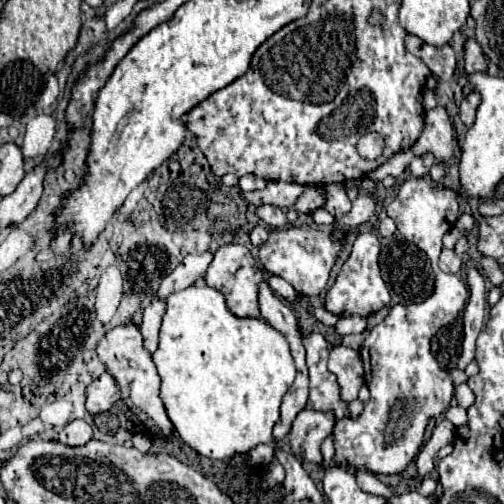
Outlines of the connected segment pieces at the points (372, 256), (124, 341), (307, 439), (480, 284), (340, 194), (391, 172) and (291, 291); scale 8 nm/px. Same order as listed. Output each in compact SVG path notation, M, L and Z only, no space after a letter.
M359 234L353 242L353 252L343 262L333 286L325 294L325 308L337 316L371 316L389 306L389 290L379 272L381 244L375 234Z
M129 322L123 326L117 326L105 334L105 338L97 346L97 354L107 366L107 372L117 380L125 404L137 414L137 418L155 434L159 434L165 440L173 438L173 422L167 418L165 406L159 398L159 374L155 370L155 364L151 360L151 354L143 346L143 336L137 324Z
M301 410L293 420L289 432L289 446L291 452L305 462L323 464L321 442L333 432L335 420L331 412L315 412L315 410Z
M471 266L467 270L467 286L469 286L469 300L465 304L465 314L463 314L465 340L463 340L463 354L461 354L459 362L457 362L459 370L465 370L465 366L473 360L475 340L477 340L477 336L479 336L483 324L485 324L483 318L485 318L485 308L487 308L485 278L475 266Z
M329 184L323 186L327 192L327 202L325 202L325 210L329 210L333 216L341 216L345 210L351 208L351 200L347 198L347 194L341 190L339 184Z
M403 150L403 152L399 152L397 156L393 156L389 162L381 164L379 168L375 168L369 176L371 176L373 180L377 180L377 182L381 182L385 176L395 176L395 178L399 178L399 176L405 172L405 168L409 166L411 158L413 158L413 152L411 152L411 150Z
M271 276L271 288L273 288L281 298L285 298L287 302L295 302L295 300L297 300L295 288L293 288L289 282L285 282L283 278L279 278L279 276Z

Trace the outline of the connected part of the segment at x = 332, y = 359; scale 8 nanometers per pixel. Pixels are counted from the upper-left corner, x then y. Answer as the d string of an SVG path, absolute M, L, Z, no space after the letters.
M347 346L333 348L329 356L329 370L337 376L337 382L341 386L341 398L345 402L351 402L357 398L359 388L363 386L363 362L359 358L357 350L351 350Z

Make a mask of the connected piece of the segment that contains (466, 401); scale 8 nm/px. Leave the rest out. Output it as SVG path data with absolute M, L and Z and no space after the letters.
M459 384L455 388L455 398L457 398L459 406L463 406L463 408L469 408L471 402L475 402L475 396L473 396L473 392L471 392L471 388L467 384Z

